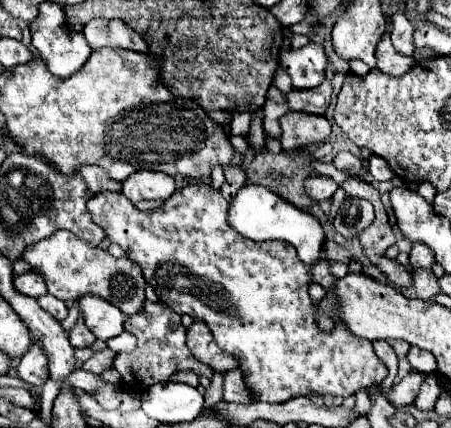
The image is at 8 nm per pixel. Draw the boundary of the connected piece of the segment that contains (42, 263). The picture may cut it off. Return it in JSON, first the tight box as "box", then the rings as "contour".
{"box":[23,230,147,316],"contour":[[[57,230],[57,234],[29,246],[23,254],[23,260],[41,270],[41,276],[47,282],[49,294],[53,294],[55,298],[63,302],[77,300],[85,294],[93,294],[115,304],[127,316],[139,314],[141,306],[145,304],[147,282],[137,262],[133,262],[127,256],[113,258],[107,250],[101,250],[99,246],[93,248],[87,242],[79,240],[77,236],[69,234],[67,230]]]}

